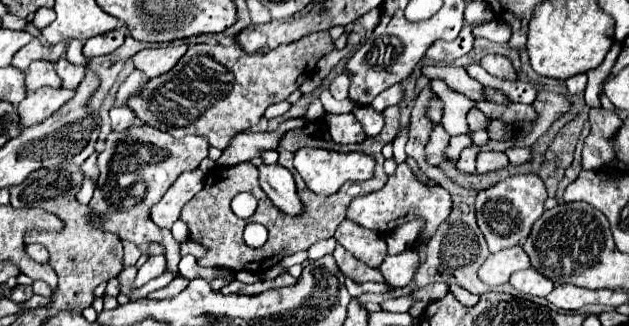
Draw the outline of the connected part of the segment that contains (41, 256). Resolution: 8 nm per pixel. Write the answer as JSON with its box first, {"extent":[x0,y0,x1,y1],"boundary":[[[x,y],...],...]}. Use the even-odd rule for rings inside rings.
{"extent":[27,244,49,264],"boundary":[[[29,244],[29,246],[27,246],[27,254],[29,254],[35,262],[39,262],[39,264],[49,264],[49,252],[47,252],[47,248],[41,246],[41,244]]]}

